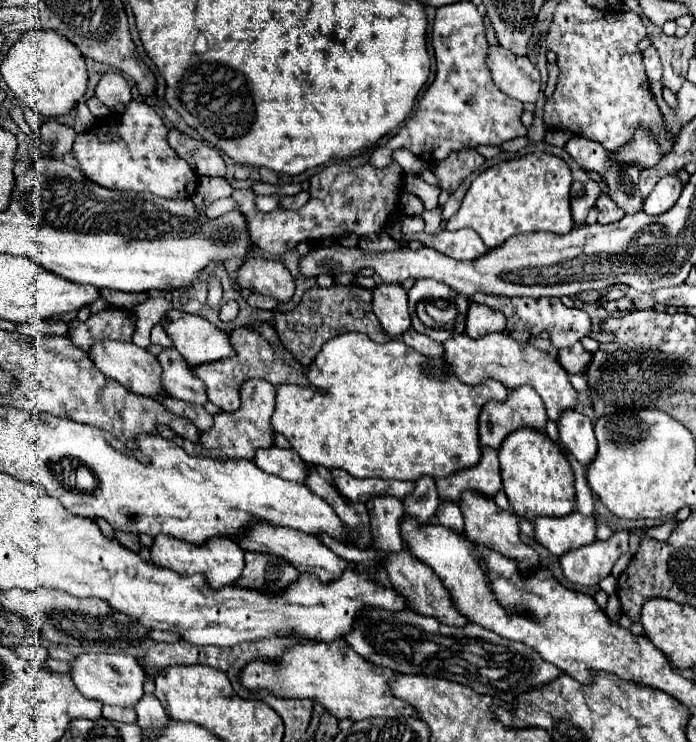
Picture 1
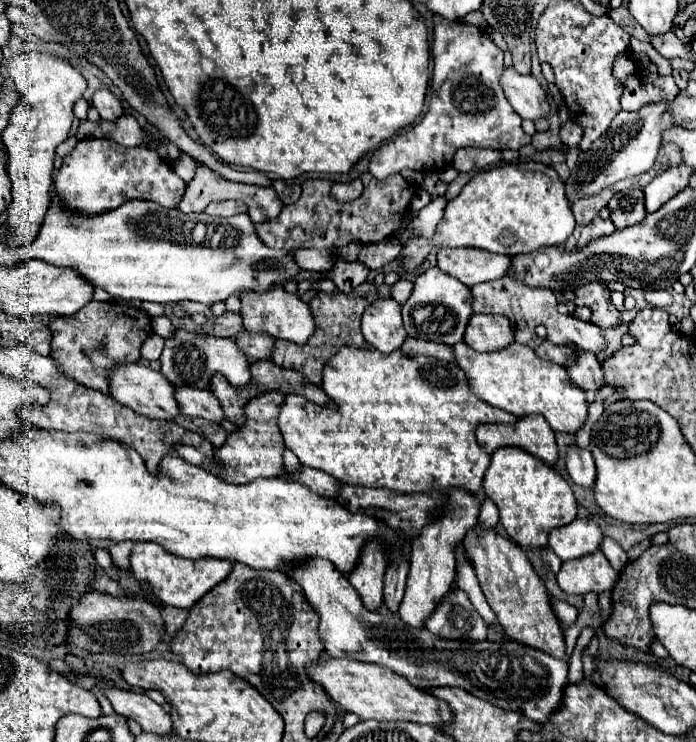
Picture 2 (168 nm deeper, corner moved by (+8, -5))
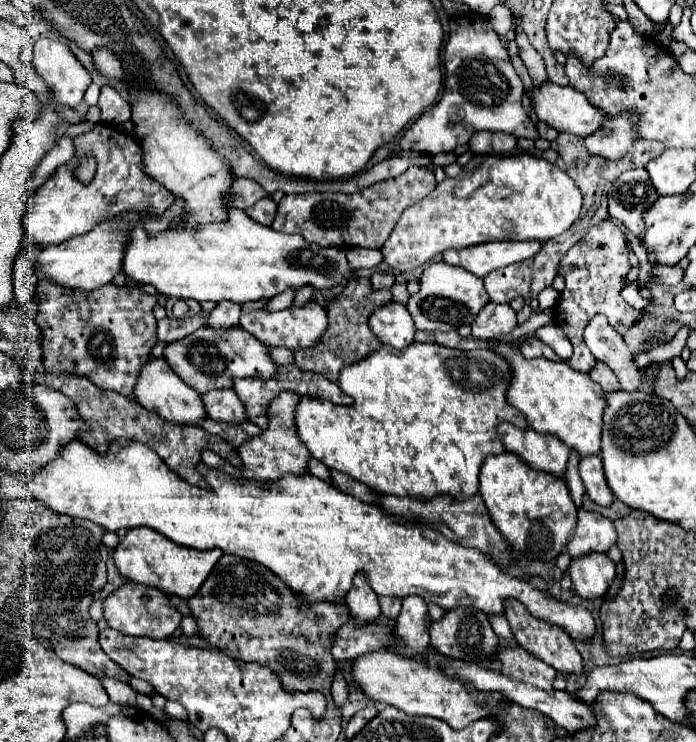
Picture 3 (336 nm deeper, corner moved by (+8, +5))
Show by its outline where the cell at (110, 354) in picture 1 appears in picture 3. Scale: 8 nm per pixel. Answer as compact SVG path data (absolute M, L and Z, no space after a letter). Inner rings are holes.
M150 358L140 368L138 382L136 382L132 394L140 406L144 406L176 424L200 424L200 420L206 418L200 394L194 392L192 388L188 388L188 384L184 384L184 380L180 380L180 376L176 376L176 372L172 372L172 368L168 368L168 362L164 358Z

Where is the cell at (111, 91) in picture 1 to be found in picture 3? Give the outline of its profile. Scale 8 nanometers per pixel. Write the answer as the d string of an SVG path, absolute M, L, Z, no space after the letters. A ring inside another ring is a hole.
M102 86L100 90L100 100L98 106L102 110L102 122L104 124L112 124L112 126L120 126L126 120L130 120L132 108L130 104L120 96L118 90L114 90L112 86Z

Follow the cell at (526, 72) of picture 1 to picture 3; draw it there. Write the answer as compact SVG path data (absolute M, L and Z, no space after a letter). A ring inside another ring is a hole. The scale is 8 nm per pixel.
M544 82L538 88L534 86L528 92L528 96L532 100L538 120L556 128L558 132L588 136L588 132L594 132L594 128L600 128L600 122L606 120L606 114L598 108L592 108L592 104L588 104L588 100L584 100L584 96L580 96L580 92L576 92L572 86L558 86L552 82Z

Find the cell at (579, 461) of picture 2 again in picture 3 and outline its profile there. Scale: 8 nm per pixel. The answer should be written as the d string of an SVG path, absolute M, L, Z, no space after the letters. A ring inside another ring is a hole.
M590 454L590 456L584 456L580 460L580 476L584 480L584 488L586 488L586 494L600 506L610 506L614 496L612 496L612 490L608 488L606 484L606 478L604 478L604 470L602 470L602 460L598 454Z

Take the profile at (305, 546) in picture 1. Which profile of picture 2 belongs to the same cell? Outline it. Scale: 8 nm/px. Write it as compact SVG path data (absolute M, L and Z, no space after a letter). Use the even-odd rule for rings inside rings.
M314 558L308 564L296 564L288 576L304 588L308 602L320 614L320 638L324 650L332 658L356 658L360 662L384 664L424 690L458 686L486 702L492 702L494 706L522 712L538 724L546 724L552 712L560 708L568 660L552 658L550 654L512 640L508 640L508 644L490 640L474 642L474 646L470 644L470 650L464 648L468 642L438 640L436 648L436 636L426 628L402 624L402 620L392 614L384 616L380 612L368 612L348 578L328 560Z

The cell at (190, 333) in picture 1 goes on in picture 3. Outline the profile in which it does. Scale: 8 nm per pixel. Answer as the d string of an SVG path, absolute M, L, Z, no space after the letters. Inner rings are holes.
M240 326L232 328L200 328L194 334L176 340L166 346L164 358L168 360L170 368L196 392L204 394L216 388L232 388L234 378L248 378L260 376L268 378L274 376L276 364L272 362L266 346L248 334Z

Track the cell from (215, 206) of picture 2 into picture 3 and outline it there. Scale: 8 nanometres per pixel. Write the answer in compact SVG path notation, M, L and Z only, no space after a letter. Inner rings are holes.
M236 178L236 182L232 182L232 192L230 192L230 206L236 206L240 210L248 210L256 200L264 198L266 192L262 190L262 186L254 180L248 178Z

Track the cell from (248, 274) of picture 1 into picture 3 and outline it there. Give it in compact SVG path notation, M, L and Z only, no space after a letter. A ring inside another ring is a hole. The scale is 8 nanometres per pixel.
M310 300L304 306L290 306L290 308L280 310L280 312L268 312L264 308L258 308L258 310L244 312L240 316L240 326L246 332L250 332L252 336L256 336L262 344L282 346L282 348L290 348L290 350L294 350L294 348L308 348L314 342L318 342L320 336L326 330L326 324L328 324L326 312L324 312L324 308L316 300Z

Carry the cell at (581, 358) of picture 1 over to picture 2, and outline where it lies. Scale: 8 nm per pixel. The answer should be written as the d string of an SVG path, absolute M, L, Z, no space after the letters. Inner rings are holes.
M580 352L576 360L570 360L566 372L570 380L582 390L600 390L606 384L602 374L602 364L596 360L594 354L588 352Z

